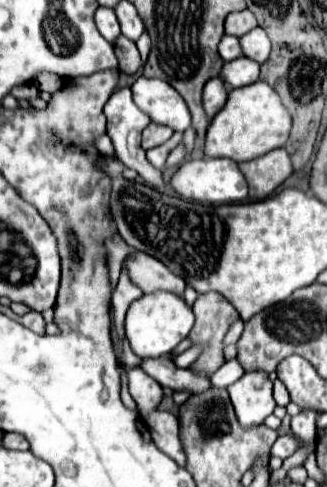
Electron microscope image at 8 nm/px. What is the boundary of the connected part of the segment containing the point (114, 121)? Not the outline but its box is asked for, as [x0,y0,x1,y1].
[104,87,164,187]

